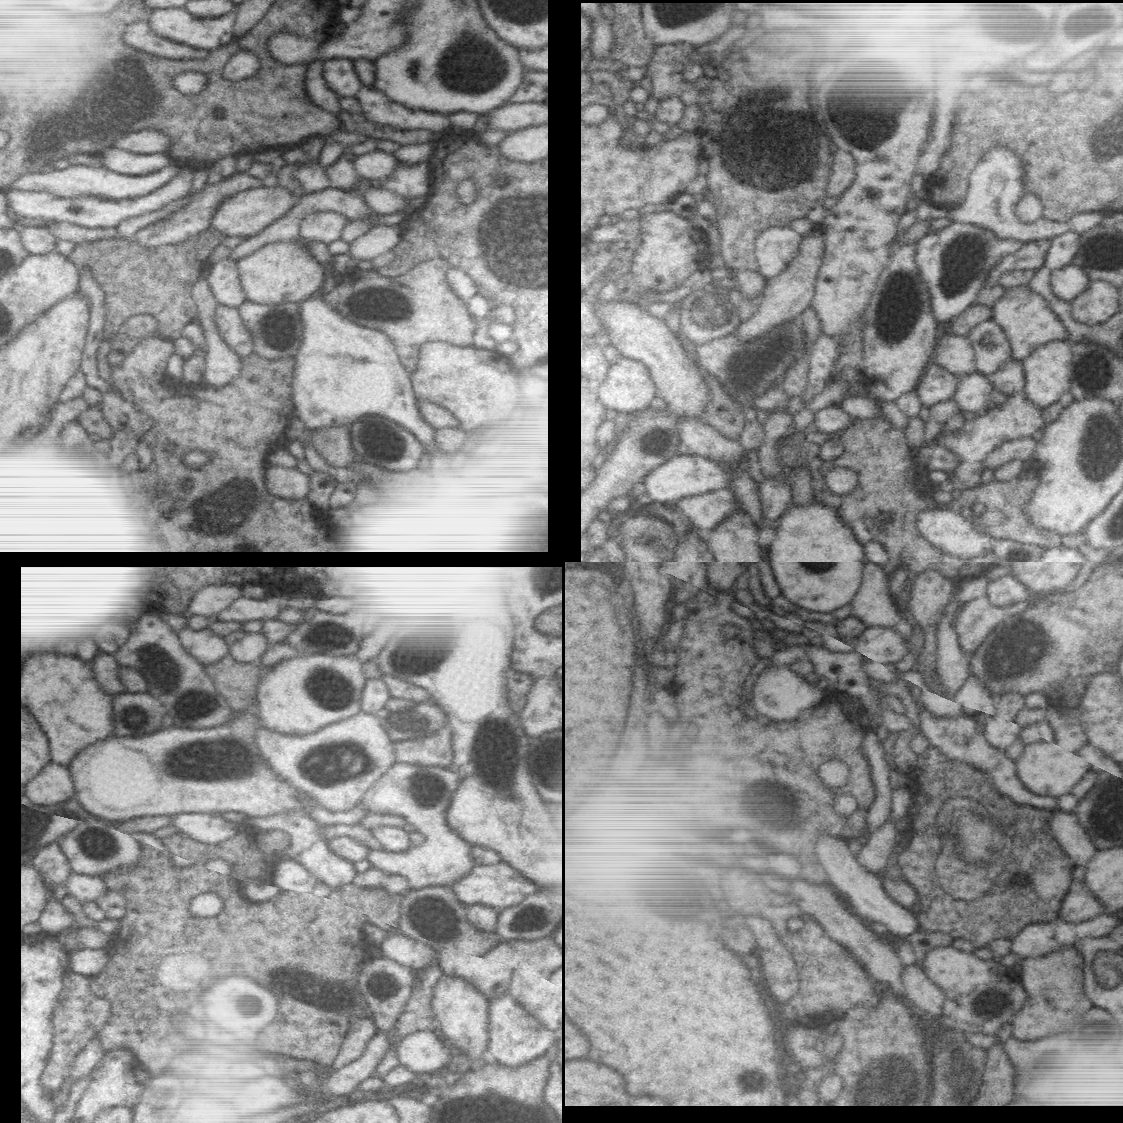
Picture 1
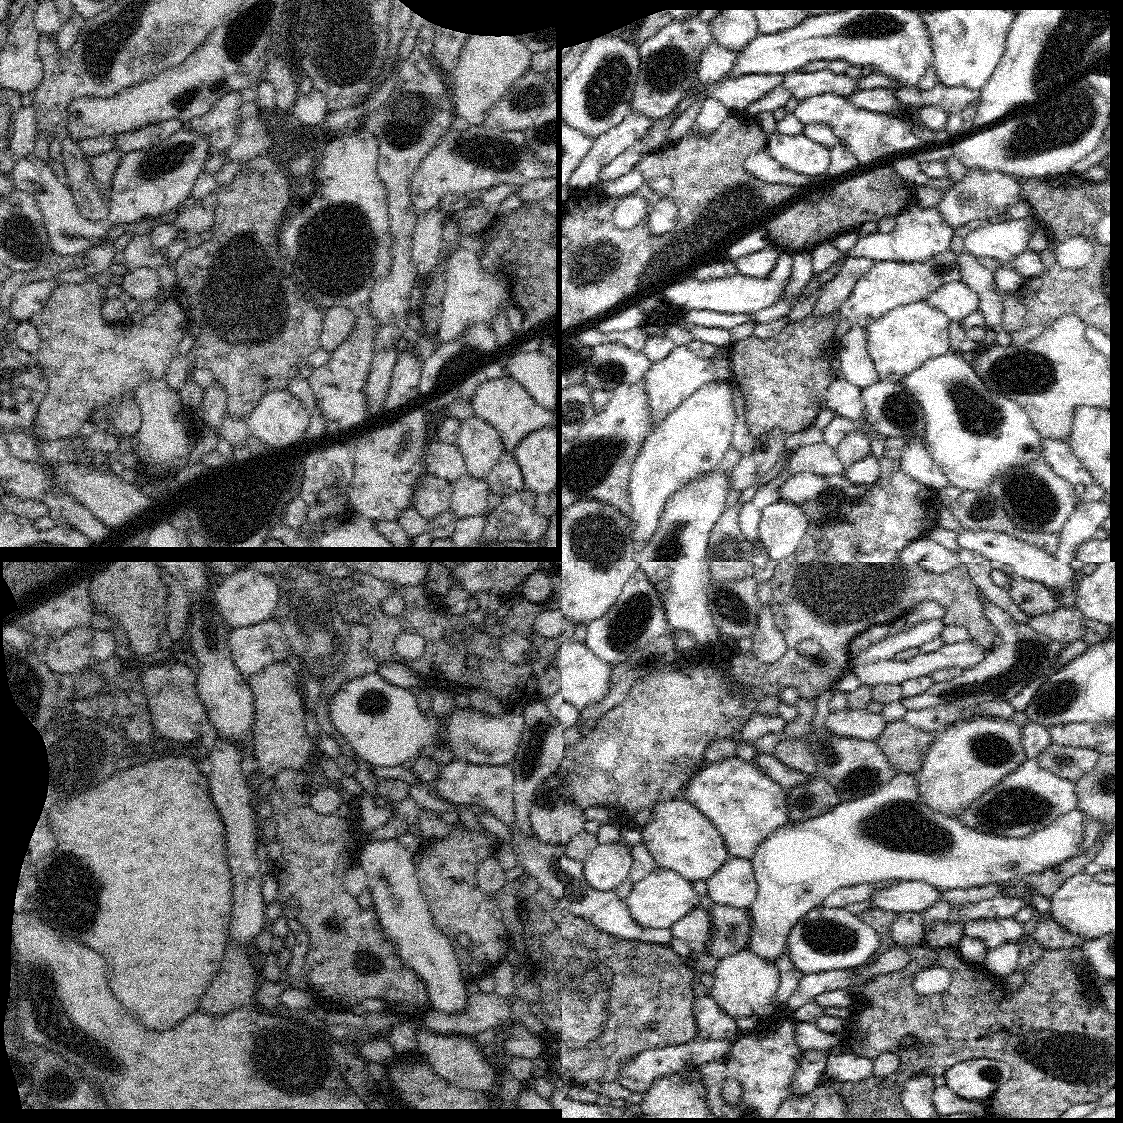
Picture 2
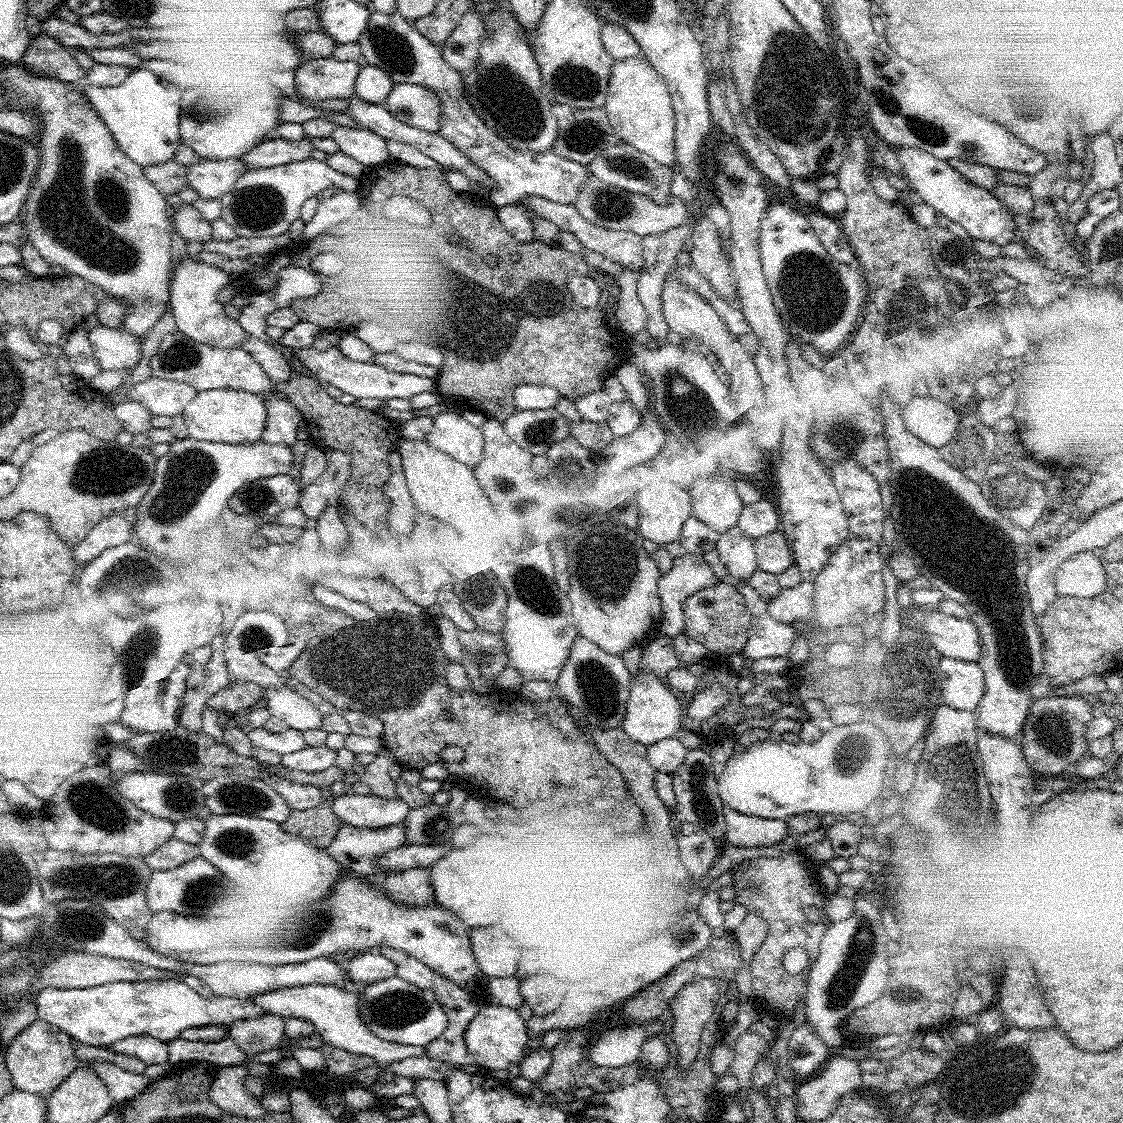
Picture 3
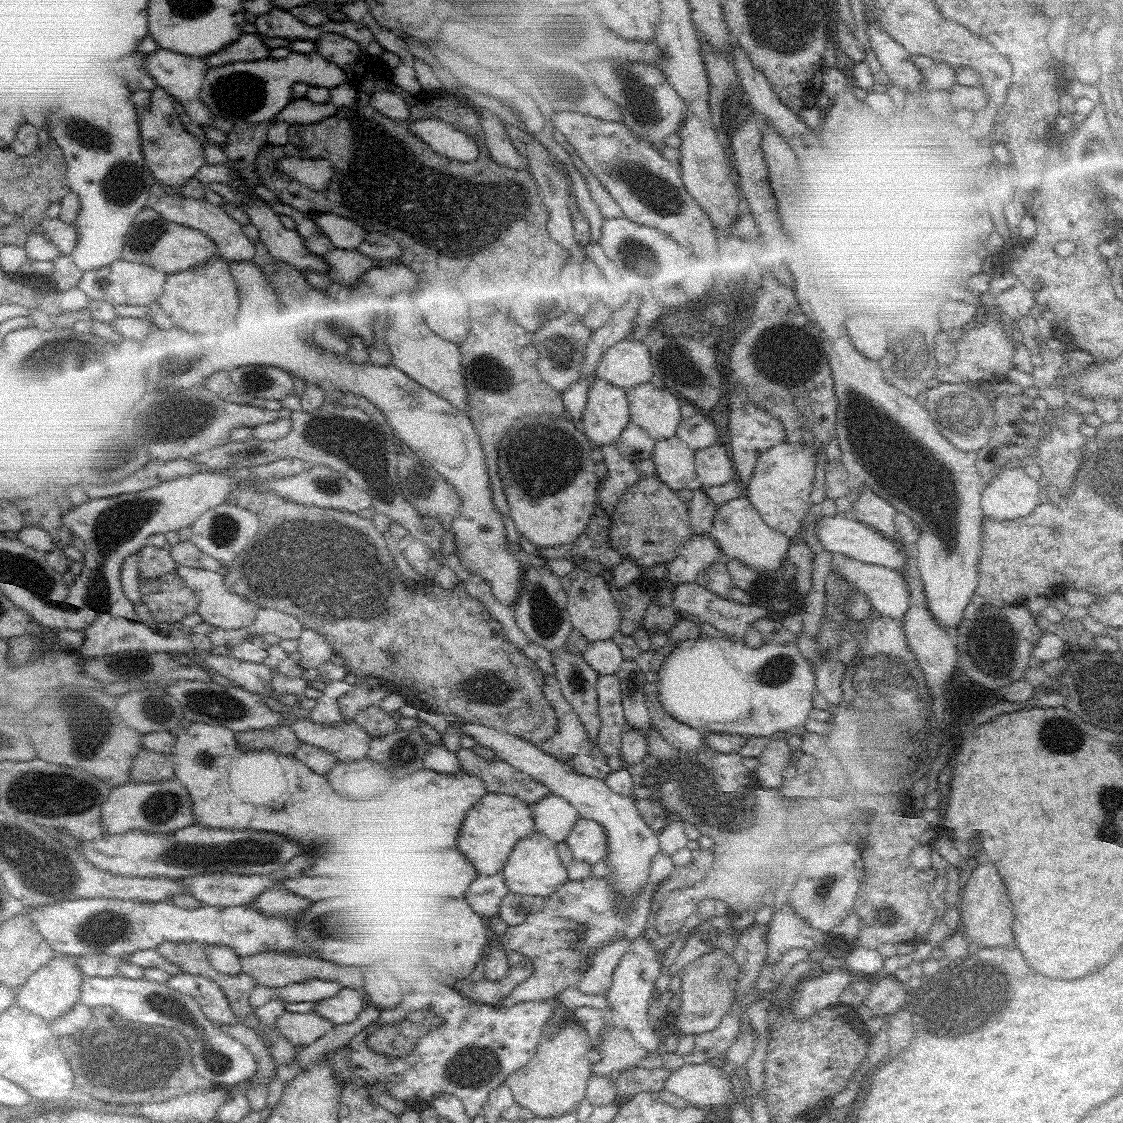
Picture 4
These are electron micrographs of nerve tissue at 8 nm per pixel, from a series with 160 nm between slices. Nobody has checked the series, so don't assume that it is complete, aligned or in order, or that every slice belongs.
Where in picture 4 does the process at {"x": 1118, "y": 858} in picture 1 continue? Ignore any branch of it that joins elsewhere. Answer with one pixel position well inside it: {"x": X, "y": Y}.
{"x": 454, "y": 942}

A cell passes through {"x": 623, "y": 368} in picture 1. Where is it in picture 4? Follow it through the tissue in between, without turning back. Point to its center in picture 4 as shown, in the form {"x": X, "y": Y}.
{"x": 1012, "y": 494}

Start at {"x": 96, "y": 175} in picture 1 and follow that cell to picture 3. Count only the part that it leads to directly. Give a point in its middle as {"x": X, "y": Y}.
{"x": 363, "y": 380}

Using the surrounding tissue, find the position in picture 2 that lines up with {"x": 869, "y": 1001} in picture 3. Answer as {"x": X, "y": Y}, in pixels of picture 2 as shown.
{"x": 391, "y": 962}

